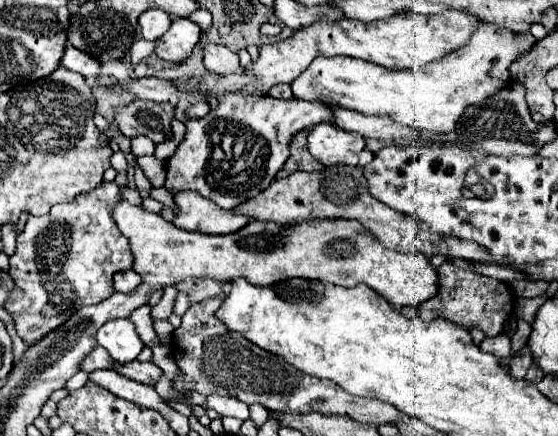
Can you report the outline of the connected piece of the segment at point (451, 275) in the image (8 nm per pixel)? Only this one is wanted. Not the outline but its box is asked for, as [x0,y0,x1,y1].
[417,261,515,337]

